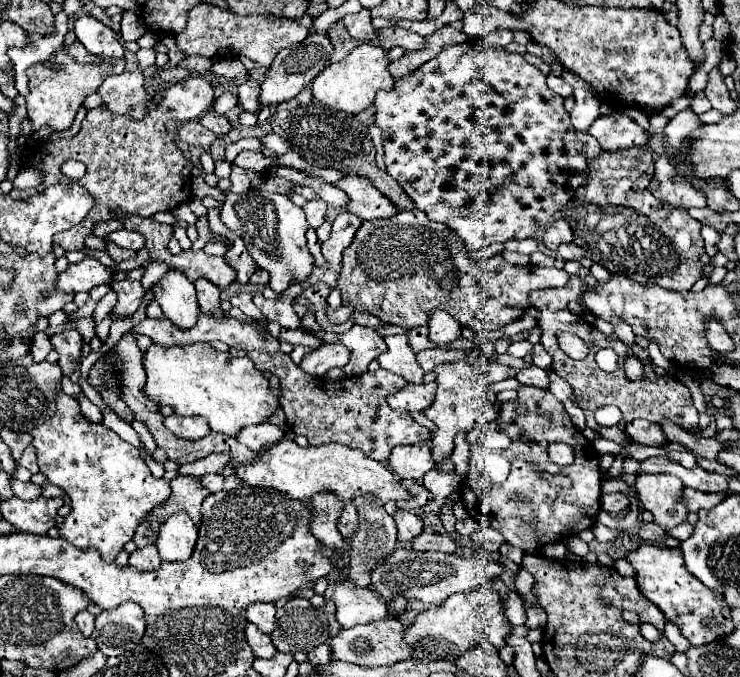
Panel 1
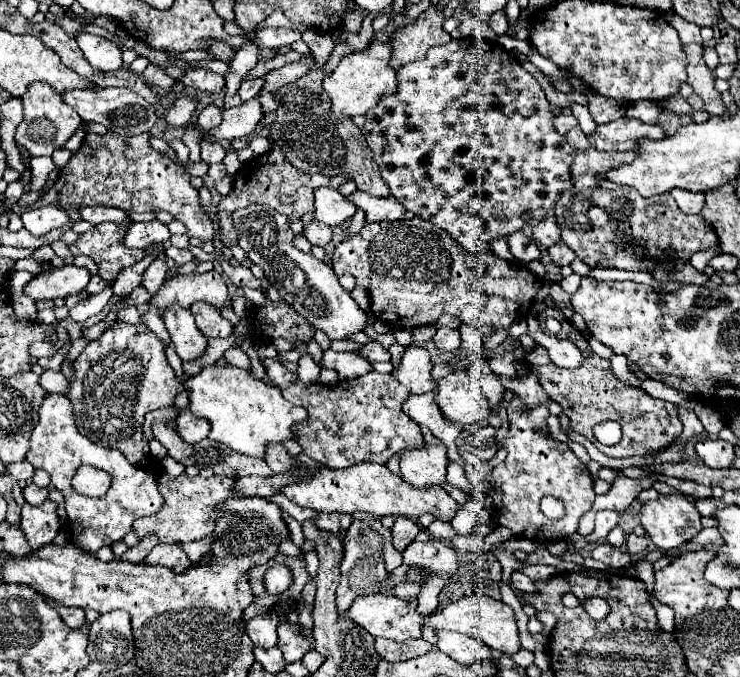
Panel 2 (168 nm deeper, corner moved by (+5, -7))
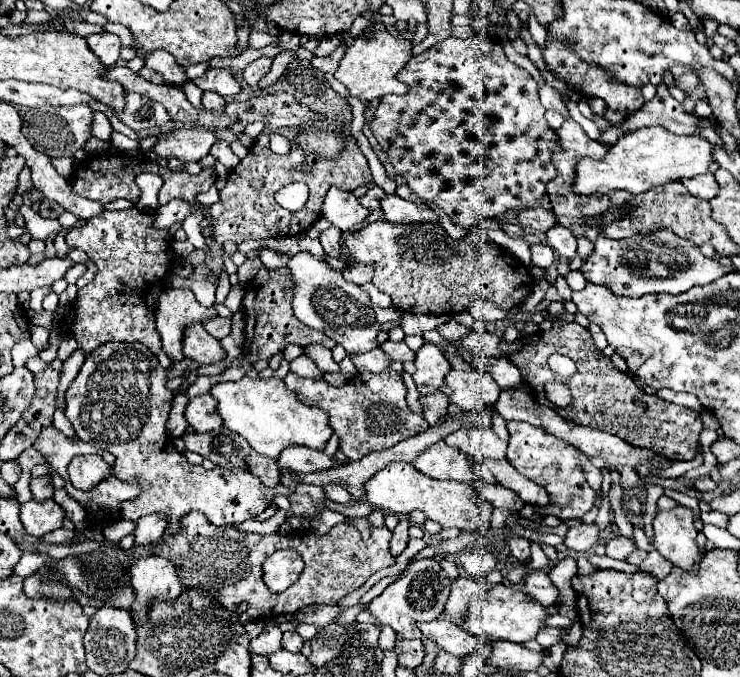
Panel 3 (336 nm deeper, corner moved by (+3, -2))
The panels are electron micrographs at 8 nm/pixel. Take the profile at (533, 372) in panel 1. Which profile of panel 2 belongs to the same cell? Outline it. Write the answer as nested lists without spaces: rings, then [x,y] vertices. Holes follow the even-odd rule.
[[[497,353],[489,357],[489,367],[493,369],[493,373],[501,375],[501,377],[509,377],[509,379],[517,379],[517,371],[513,367],[513,353]]]

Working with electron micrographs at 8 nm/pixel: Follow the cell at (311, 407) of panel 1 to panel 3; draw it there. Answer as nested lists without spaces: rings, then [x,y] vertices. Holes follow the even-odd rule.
[[[387,370],[383,374],[357,374],[341,388],[327,384],[325,380],[301,378],[289,372],[285,376],[285,384],[297,394],[303,404],[317,406],[329,416],[329,424],[339,436],[339,450],[349,460],[363,458],[365,454],[371,454],[375,450],[391,448],[395,442],[417,436],[425,428],[429,428],[423,416],[417,416],[409,410],[405,402],[407,388],[395,370]],[[373,408],[377,408],[377,416],[371,416]]]

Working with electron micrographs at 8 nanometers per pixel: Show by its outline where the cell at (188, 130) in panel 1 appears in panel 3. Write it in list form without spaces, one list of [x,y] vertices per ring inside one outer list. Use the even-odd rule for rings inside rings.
[[[223,140],[215,142],[209,154],[211,154],[211,156],[215,156],[215,158],[217,158],[217,162],[221,162],[227,170],[233,170],[233,168],[239,164],[239,158],[231,152],[229,144],[227,144],[227,142],[223,142]]]

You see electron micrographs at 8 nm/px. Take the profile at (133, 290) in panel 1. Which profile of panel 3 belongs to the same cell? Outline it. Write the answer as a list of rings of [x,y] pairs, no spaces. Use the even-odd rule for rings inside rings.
[[[105,342],[97,350],[93,350],[93,354],[89,354],[89,358],[83,362],[77,378],[71,382],[69,390],[65,392],[65,400],[67,400],[65,416],[69,418],[75,434],[83,442],[89,442],[101,450],[115,454],[117,460],[113,466],[110,466],[97,454],[76,456],[68,466],[69,478],[74,487],[89,491],[91,487],[96,486],[111,474],[119,480],[137,482],[143,492],[139,498],[121,504],[121,518],[135,522],[141,516],[147,516],[153,512],[165,514],[167,516],[165,534],[177,534],[177,530],[181,530],[181,518],[193,510],[205,514],[209,518],[209,522],[213,522],[213,526],[229,526],[229,524],[253,520],[267,506],[271,506],[279,494],[283,494],[283,496],[293,494],[293,490],[285,488],[285,486],[275,486],[275,488],[263,486],[247,470],[239,470],[239,468],[227,470],[227,468],[219,468],[219,466],[215,466],[213,470],[205,470],[203,466],[191,466],[185,456],[177,454],[175,446],[173,446],[173,442],[169,442],[167,430],[165,430],[171,402],[175,398],[175,392],[167,388],[167,374],[169,374],[169,370],[161,368],[157,356],[149,348],[145,348],[145,344],[141,344],[141,342]]]

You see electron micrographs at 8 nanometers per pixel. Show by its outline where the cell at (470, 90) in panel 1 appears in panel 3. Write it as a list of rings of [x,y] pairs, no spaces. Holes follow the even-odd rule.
[[[479,34],[477,36],[469,36],[469,38],[455,38],[455,36],[451,36],[451,38],[443,40],[443,42],[439,42],[437,46],[425,50],[423,54],[413,56],[405,64],[405,68],[397,74],[397,78],[401,82],[405,82],[409,86],[409,90],[403,96],[389,94],[389,96],[383,96],[381,98],[381,104],[375,110],[375,116],[373,116],[373,122],[371,122],[371,132],[377,138],[379,146],[387,152],[389,162],[393,164],[395,172],[409,184],[409,188],[415,194],[419,194],[421,200],[433,202],[435,206],[439,206],[451,218],[453,224],[457,224],[457,226],[461,226],[465,230],[473,228],[483,218],[501,218],[509,210],[513,210],[513,212],[519,214],[521,210],[527,210],[527,208],[537,206],[537,202],[547,192],[547,188],[545,188],[547,182],[557,176],[557,170],[553,168],[551,158],[553,158],[553,154],[557,150],[561,150],[561,144],[557,142],[555,130],[545,120],[545,108],[539,102],[539,92],[537,92],[535,80],[531,78],[531,74],[527,70],[519,68],[517,64],[513,64],[505,56],[499,38],[495,38],[495,36],[479,36]]]

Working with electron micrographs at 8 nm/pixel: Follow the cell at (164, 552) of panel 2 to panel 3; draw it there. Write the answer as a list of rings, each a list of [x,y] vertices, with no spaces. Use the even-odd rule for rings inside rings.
[[[147,556],[135,560],[135,564],[129,566],[129,576],[137,592],[133,608],[141,616],[145,616],[145,610],[151,606],[153,600],[177,598],[183,590],[177,576],[177,566],[161,556]]]

